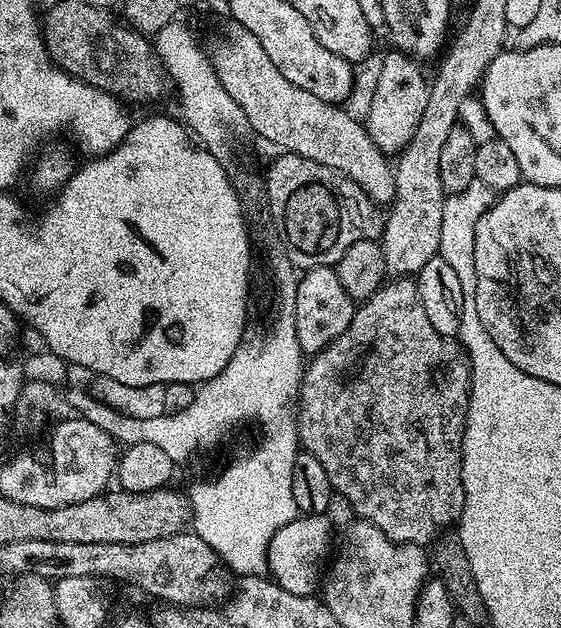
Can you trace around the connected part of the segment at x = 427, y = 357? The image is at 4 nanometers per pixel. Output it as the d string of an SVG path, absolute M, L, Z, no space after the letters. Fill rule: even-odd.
M392 278L381 284L380 289L369 300L357 307L350 326L330 346L315 353L307 361L304 376L300 379L298 397L298 419L296 430L300 434L299 447L314 454L326 469L333 492L346 494L350 506L354 506L357 517L373 523L382 534L399 544L418 544L428 546L445 530L457 523L464 509L464 483L462 482L462 454L464 453L464 423L468 417L468 398L472 390L472 365L468 353L460 346L459 339L443 336L434 330L426 309L422 307L415 279Z

